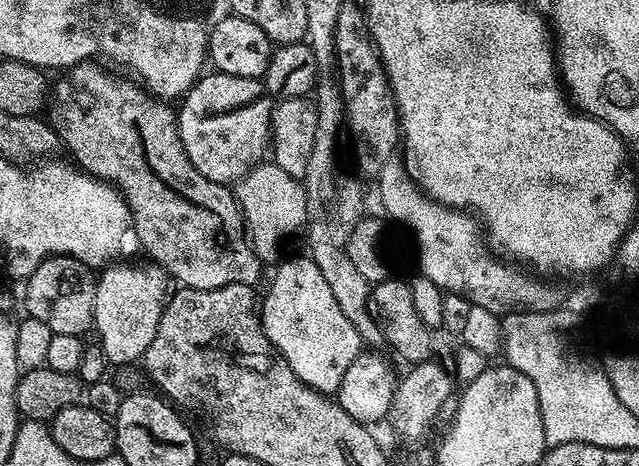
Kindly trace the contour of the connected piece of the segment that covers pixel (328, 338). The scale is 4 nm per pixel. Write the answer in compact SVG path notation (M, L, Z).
M301 255L281 260L275 266L276 274L268 285L268 294L262 297L262 304L259 306L260 326L264 333L274 343L274 347L290 363L294 375L302 379L311 389L316 389L325 395L335 394L342 383L342 375L346 375L346 367L354 363L354 359L362 352L362 342L354 323L342 315L342 307L338 307L338 299L334 299L334 291L326 284L322 271L312 262L311 257Z

